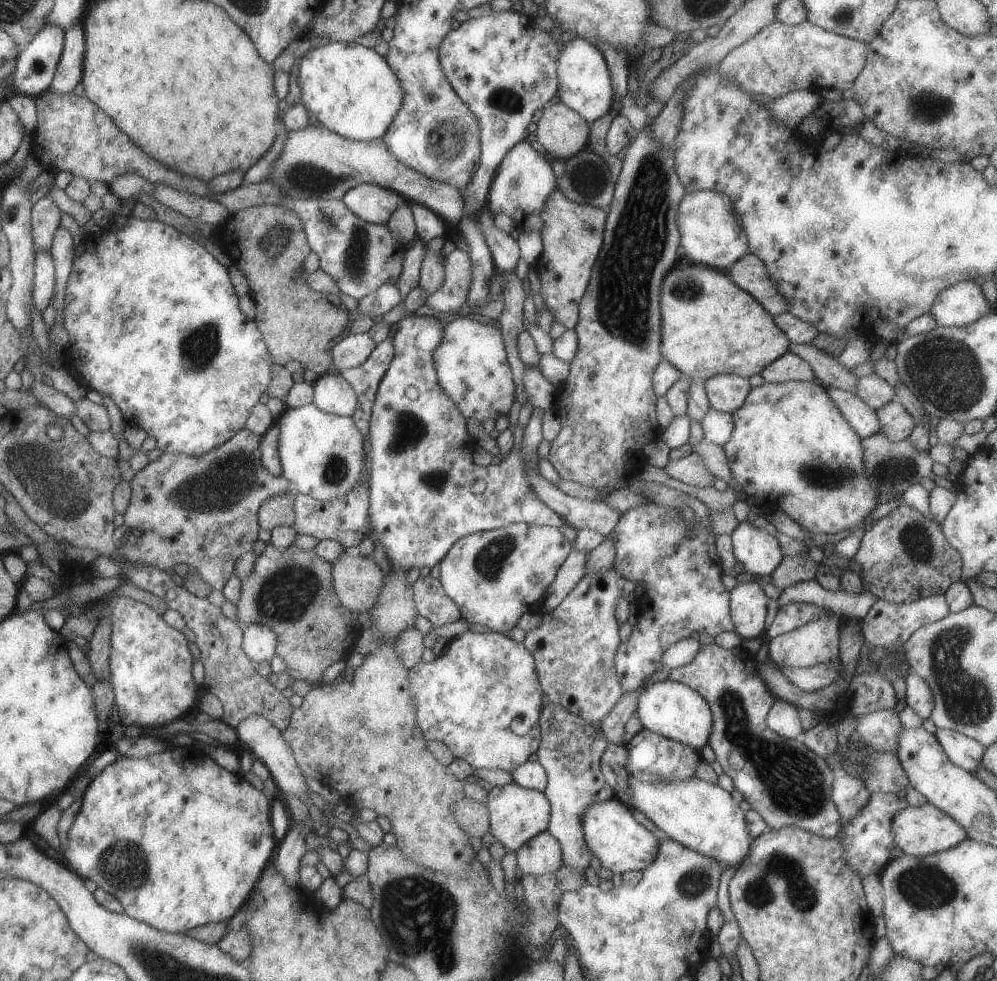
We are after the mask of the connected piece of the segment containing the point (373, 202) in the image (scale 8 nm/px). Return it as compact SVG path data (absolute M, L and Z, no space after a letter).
M370 183L353 186L341 198L354 216L371 224L386 224L401 201L399 194Z

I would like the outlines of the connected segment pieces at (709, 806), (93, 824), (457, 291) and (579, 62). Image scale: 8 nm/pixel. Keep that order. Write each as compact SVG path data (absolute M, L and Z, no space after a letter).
M635 776L628 777L627 790L631 794L628 807L643 813L668 838L697 854L713 858L724 869L743 862L752 838L745 824L745 814L729 792L696 777L683 782L653 784L639 782Z
M172 745L163 752L142 758L126 758L118 755L111 764L105 766L89 782L81 799L75 820L67 831L67 845L63 847L63 850L59 850L63 856L64 865L79 878L93 882L99 890L103 890L115 898L121 904L126 916L162 932L185 933L187 930L199 926L228 922L240 910L243 903L247 902L262 871L275 854L277 841L272 832L271 806L268 804L267 798L250 786L240 773L224 770L215 764L207 754L194 746L177 747Z
M454 249L443 257L443 284L426 294L425 305L440 312L454 312L466 304L472 265L465 251Z
M576 37L563 44L557 58L557 96L560 103L579 114L590 126L592 122L611 112L613 86L605 60L595 45L583 37Z

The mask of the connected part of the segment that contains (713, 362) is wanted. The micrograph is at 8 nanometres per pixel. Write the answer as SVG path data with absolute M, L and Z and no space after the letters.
M679 264L669 270L661 282L659 298L661 318L661 357L682 375L705 381L715 374L736 375L748 379L788 351L790 341L774 320L747 292L740 290L722 272L705 266Z

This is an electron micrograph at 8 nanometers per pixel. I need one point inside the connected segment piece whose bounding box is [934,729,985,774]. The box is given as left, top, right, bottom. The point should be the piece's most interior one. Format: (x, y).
(965, 753)

